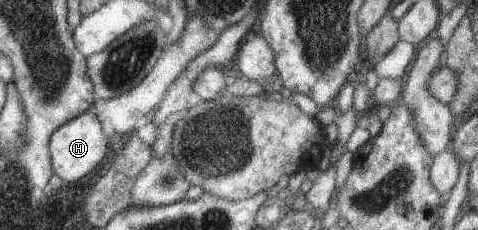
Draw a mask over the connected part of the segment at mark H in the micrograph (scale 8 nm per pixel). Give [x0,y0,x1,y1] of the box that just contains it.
[50,113,109,182]

